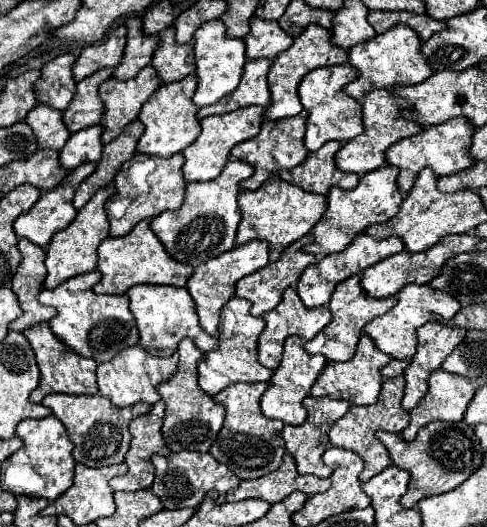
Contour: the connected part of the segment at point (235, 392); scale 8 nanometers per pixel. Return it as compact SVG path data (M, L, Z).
M269 382L231 384L213 396L215 402L221 402L225 406L227 416L209 454L217 462L225 464L235 476L239 476L239 480L255 480L261 478L263 474L273 472L281 464L281 458L285 454L285 442L281 438L283 422L265 418L259 408L259 398L267 388Z

